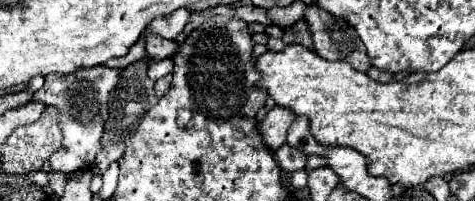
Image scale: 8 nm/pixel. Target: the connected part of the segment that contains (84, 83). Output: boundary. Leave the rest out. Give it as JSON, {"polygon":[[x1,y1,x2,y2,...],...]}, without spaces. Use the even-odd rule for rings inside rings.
{"polygon":[[79,68,65,76,47,76,41,90,33,94,33,102,53,106,59,112,59,126,63,132,61,148,49,158,51,170,63,176,69,176,79,170,89,170,95,164,95,156,101,150,103,126,109,118,109,94,121,80,123,68]]}

